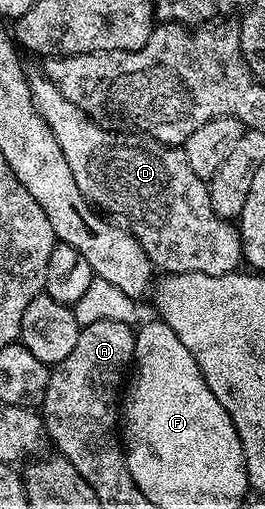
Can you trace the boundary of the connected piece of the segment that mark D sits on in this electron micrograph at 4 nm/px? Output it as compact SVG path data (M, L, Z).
M32 73L29 81L35 111L49 124L53 136L57 136L57 144L61 144L61 152L65 152L65 160L69 160L69 169L77 179L77 188L81 188L92 206L118 220L139 239L141 248L151 258L152 267L159 269L160 266L167 274L205 276L225 276L240 269L244 257L239 231L228 219L218 218L213 212L208 183L189 168L182 149L139 136L120 136L77 108L42 73Z

